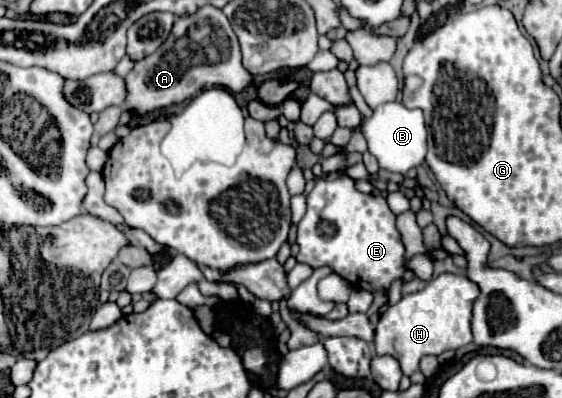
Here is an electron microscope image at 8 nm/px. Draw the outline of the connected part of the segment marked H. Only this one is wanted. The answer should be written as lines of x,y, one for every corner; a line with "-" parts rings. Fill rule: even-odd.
443,273
437,279
431,279
425,289
405,295
399,303
381,313
373,339
377,355
393,355
399,361
401,371
411,375
419,369
421,357
441,355
443,351
459,349
471,343
473,335
469,323
477,295
479,287
465,275

